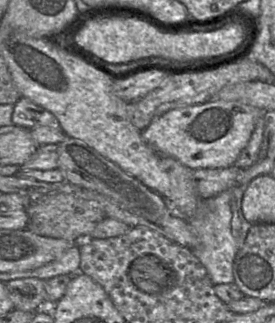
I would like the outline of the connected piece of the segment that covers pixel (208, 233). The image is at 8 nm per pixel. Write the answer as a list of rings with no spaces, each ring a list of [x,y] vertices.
[[[234,186],[214,197],[201,200],[198,206],[199,219],[189,223],[196,230],[198,238],[198,247],[192,250],[214,285],[234,283],[233,262],[252,225],[242,213],[245,187]]]

